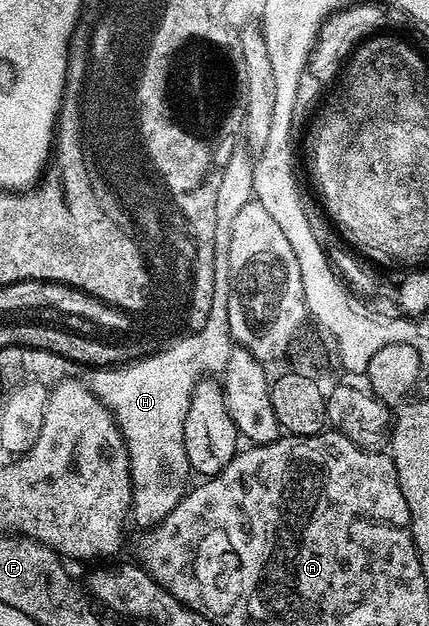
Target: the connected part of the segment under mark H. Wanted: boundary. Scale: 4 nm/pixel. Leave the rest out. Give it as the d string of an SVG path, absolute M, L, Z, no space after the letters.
M218 268L218 292L213 291L213 293L215 310L211 313L209 324L206 324L206 331L203 331L200 336L182 341L182 344L170 348L169 352L165 352L162 356L147 356L145 363L136 360L123 363L121 366L95 369L98 376L94 376L94 397L113 412L126 451L130 453L130 481L134 483L132 520L133 523L138 523L139 529L142 530L152 529L164 518L168 518L186 495L192 473L188 454L184 450L184 418L188 418L192 390L202 379L211 374L221 374L228 362L228 354L232 354L232 350L236 347L228 324L226 276L222 276L222 268Z

